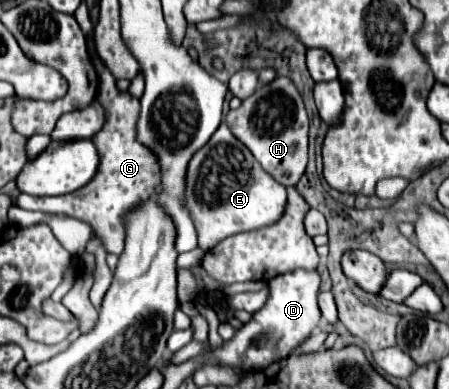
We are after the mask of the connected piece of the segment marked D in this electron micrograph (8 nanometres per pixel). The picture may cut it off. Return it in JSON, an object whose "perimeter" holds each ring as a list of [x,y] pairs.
{"perimeter":[[[296,269],[270,279],[270,295],[266,305],[254,313],[250,323],[236,331],[232,341],[226,341],[220,349],[212,349],[204,359],[212,363],[242,367],[246,371],[258,371],[282,357],[288,357],[290,349],[300,345],[320,323],[320,309],[316,303],[320,283],[322,279],[316,269]]]}

